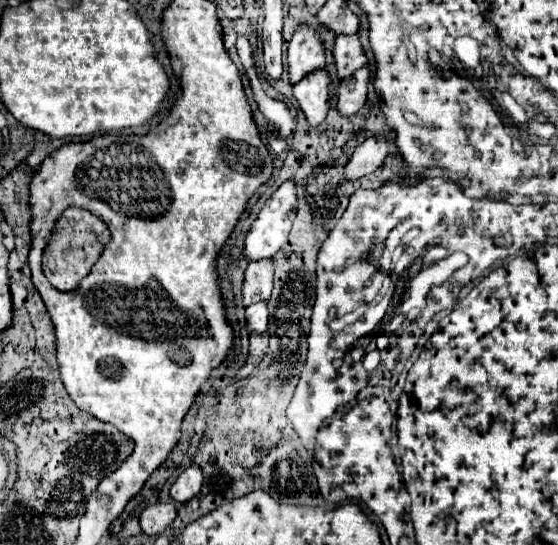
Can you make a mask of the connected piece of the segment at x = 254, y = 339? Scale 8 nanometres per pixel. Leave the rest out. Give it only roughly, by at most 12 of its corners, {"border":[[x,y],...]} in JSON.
{"border":[[269,333],[249,339],[249,357],[235,379],[247,375],[261,363],[269,349]]}

